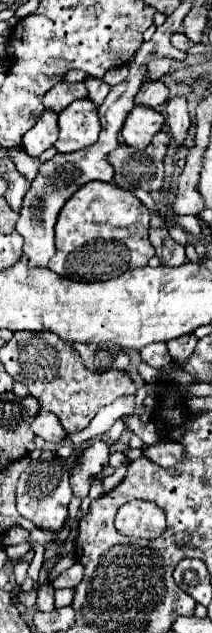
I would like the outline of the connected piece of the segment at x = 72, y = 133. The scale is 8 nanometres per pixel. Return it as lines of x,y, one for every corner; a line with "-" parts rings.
73,101
59,113
59,141
55,143
55,149
57,153
73,153
85,149
97,141
99,131
101,125
93,101

